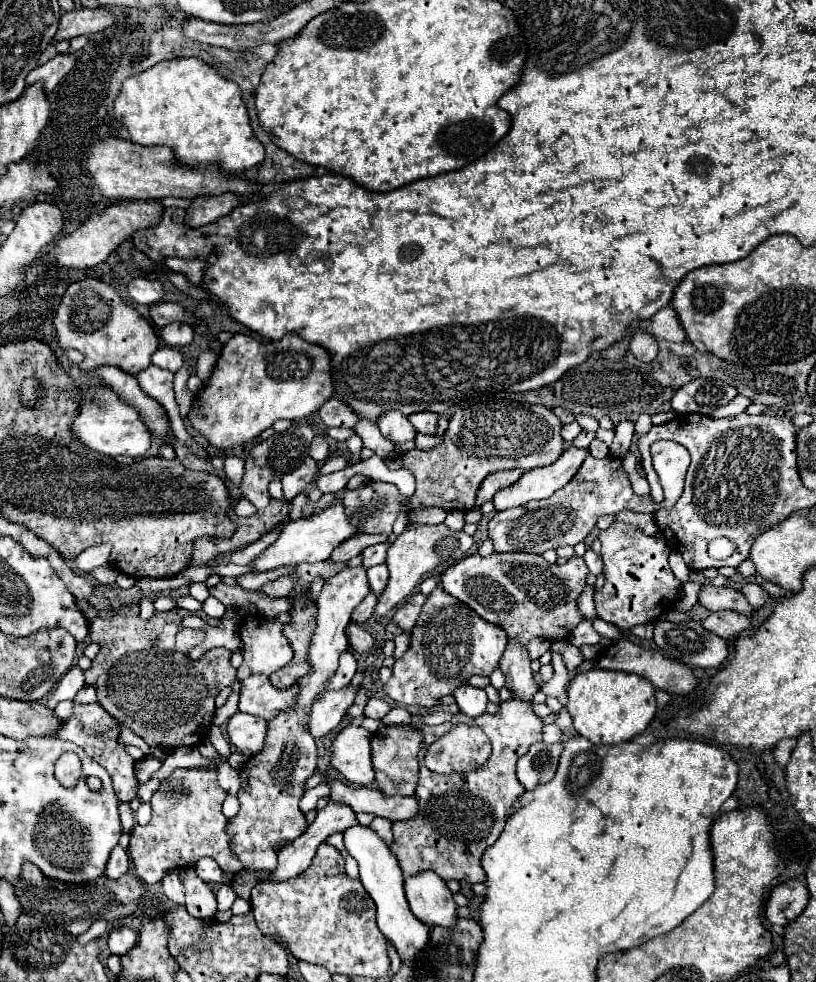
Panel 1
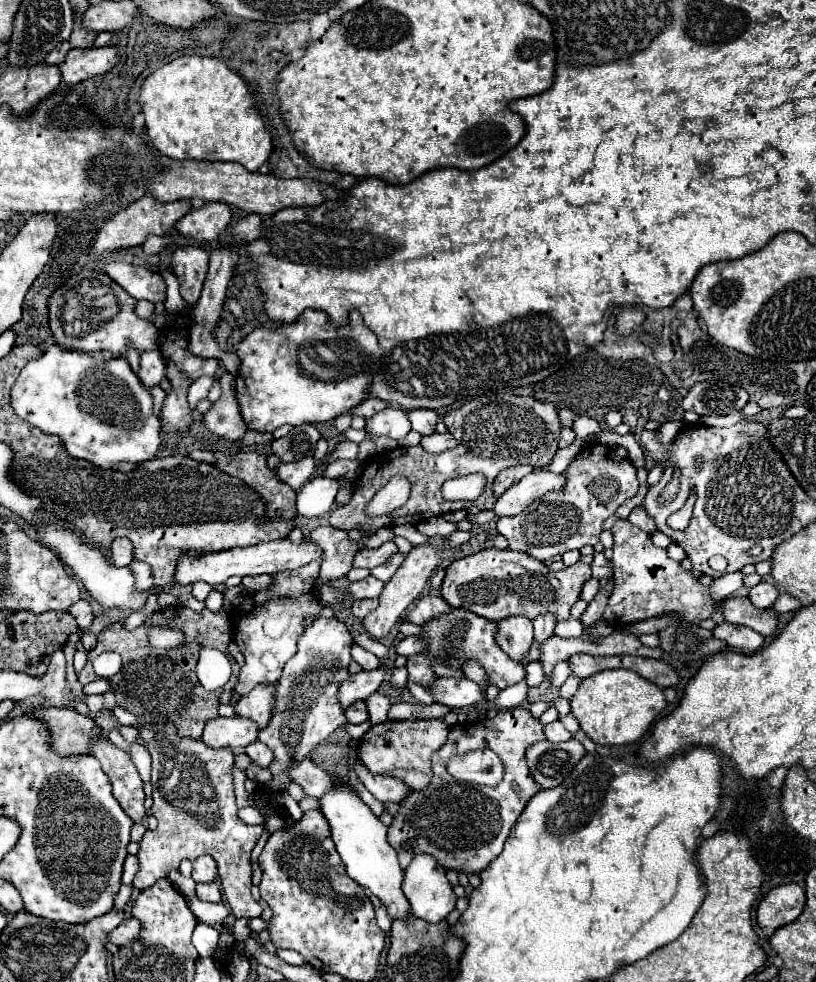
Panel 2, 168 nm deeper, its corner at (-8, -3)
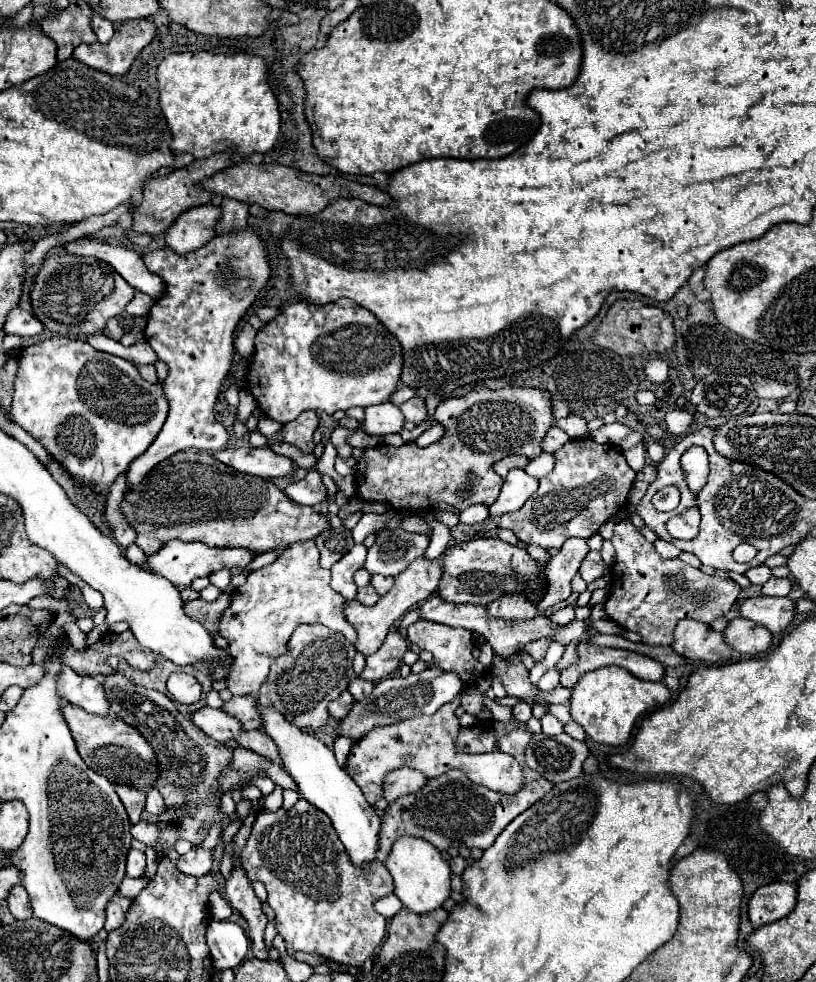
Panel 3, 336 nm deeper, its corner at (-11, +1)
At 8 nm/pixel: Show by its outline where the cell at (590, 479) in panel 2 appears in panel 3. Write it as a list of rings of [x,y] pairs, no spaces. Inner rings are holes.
[[[570,439],[554,453],[554,459],[556,465],[552,473],[538,481],[538,491],[526,505],[500,519],[500,527],[514,531],[520,541],[536,543],[544,549],[560,549],[568,537],[590,539],[596,535],[598,527],[626,505],[628,491],[636,477],[622,451],[612,443],[600,445],[592,439]]]

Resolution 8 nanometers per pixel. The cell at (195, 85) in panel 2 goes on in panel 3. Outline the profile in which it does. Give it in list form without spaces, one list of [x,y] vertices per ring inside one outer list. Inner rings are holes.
[[[170,53],[158,65],[162,113],[172,131],[174,153],[192,153],[196,159],[212,153],[266,153],[280,133],[278,99],[268,85],[262,57],[246,53]]]

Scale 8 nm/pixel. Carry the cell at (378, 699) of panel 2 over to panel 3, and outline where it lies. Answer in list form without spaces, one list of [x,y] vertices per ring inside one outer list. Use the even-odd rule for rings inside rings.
[[[354,677],[354,679],[348,683],[348,691],[352,693],[352,697],[354,697],[355,700],[359,701],[362,699],[362,697],[370,695],[372,687],[374,687],[374,683],[364,681],[364,679],[360,679],[360,677]]]

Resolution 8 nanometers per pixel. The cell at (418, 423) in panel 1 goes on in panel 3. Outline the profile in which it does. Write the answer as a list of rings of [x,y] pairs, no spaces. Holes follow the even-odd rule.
[[[412,397],[410,401],[398,405],[404,419],[406,421],[412,421],[414,425],[420,425],[424,419],[426,419],[426,403],[422,397]]]

